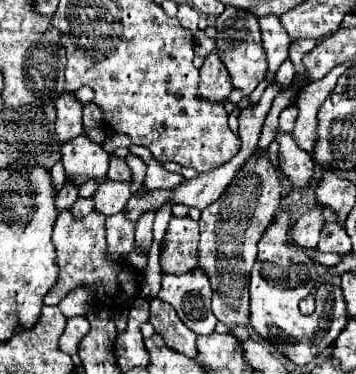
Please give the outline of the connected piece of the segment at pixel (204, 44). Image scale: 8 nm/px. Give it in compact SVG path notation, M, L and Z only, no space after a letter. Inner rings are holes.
M198 31L194 35L197 43L195 44L194 51L195 53L206 57L215 49L215 41L214 39L208 37L202 32Z

